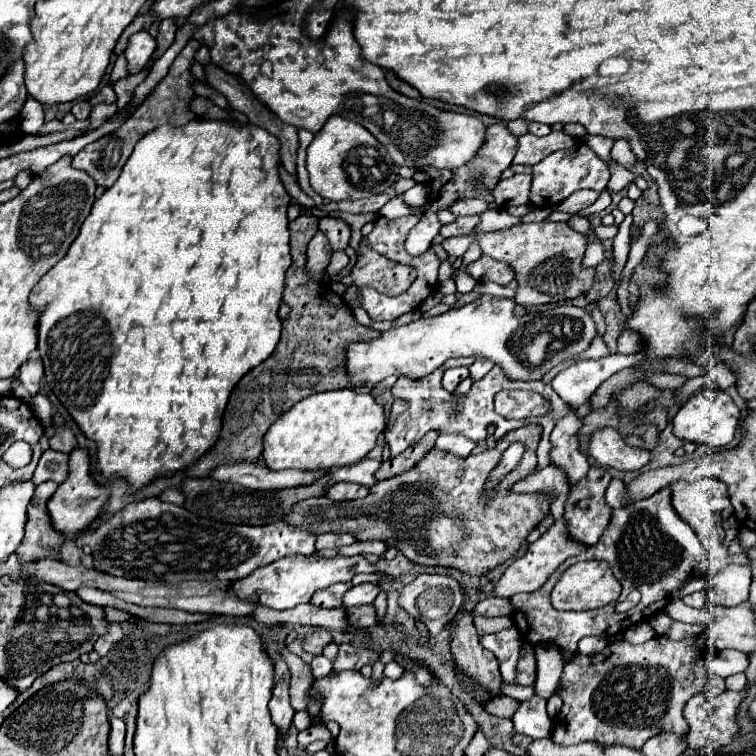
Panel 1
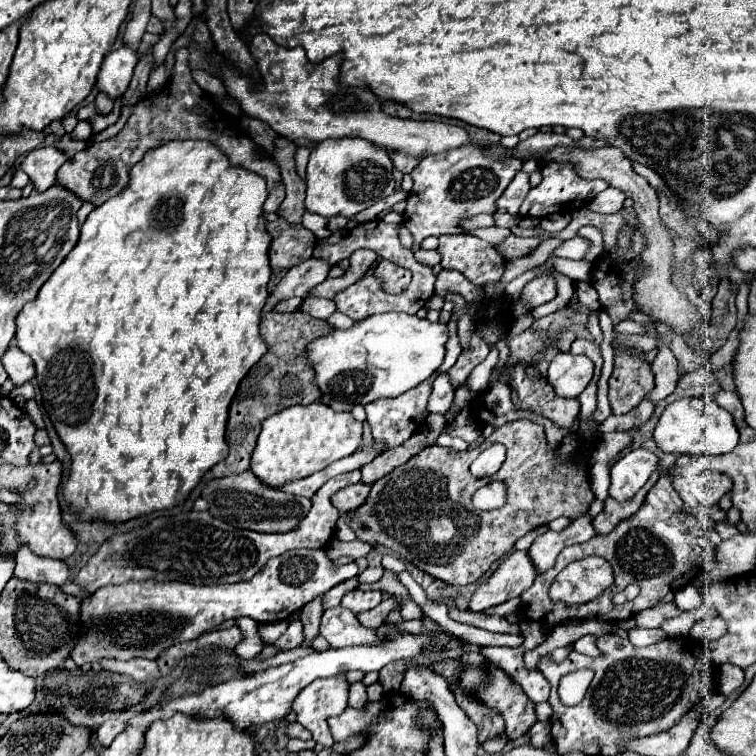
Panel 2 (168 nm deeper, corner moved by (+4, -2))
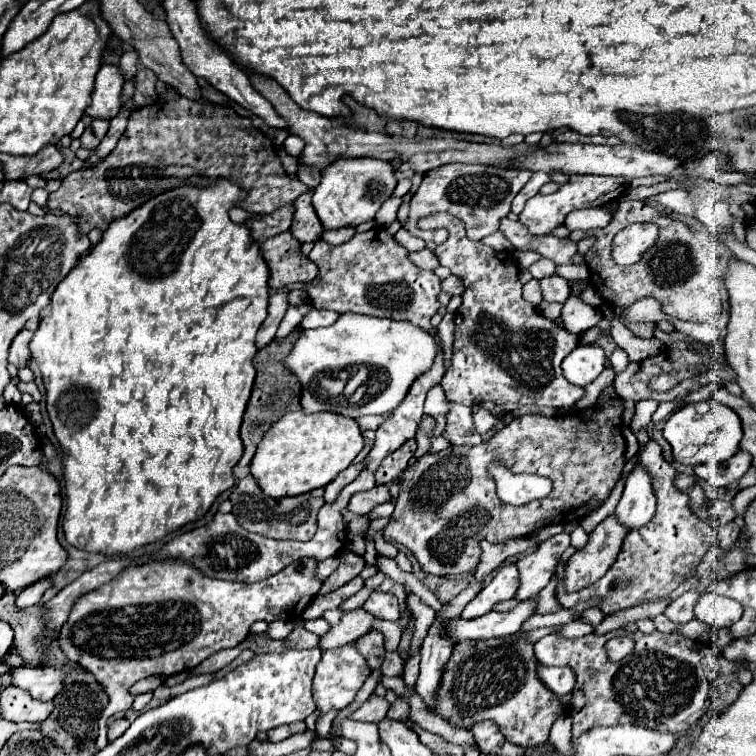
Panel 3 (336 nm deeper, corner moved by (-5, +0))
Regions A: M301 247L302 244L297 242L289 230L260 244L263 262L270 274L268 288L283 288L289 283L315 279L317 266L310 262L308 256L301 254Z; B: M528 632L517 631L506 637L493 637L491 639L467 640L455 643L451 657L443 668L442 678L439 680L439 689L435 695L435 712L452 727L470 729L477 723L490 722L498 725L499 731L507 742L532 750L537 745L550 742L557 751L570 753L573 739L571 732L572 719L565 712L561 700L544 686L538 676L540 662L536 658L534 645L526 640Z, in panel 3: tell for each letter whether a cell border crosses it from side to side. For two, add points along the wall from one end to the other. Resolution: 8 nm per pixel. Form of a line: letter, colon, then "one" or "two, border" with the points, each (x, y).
A: one
B: two, border (564, 712), (552, 724), (548, 733), (549, 741)

